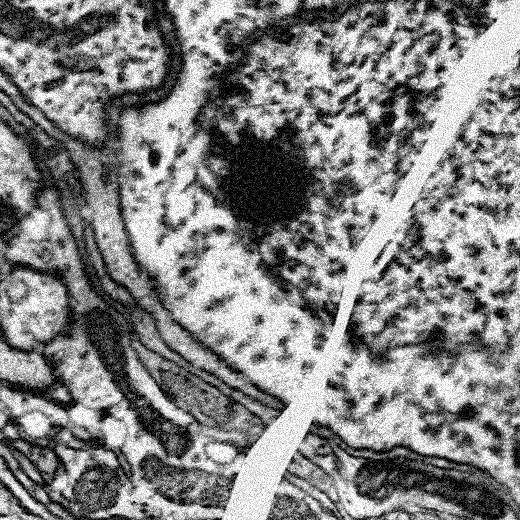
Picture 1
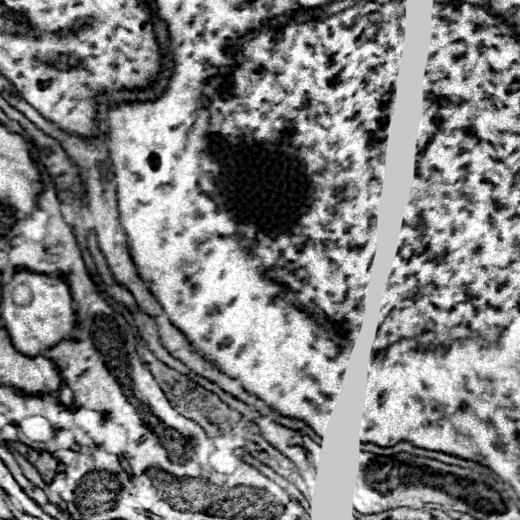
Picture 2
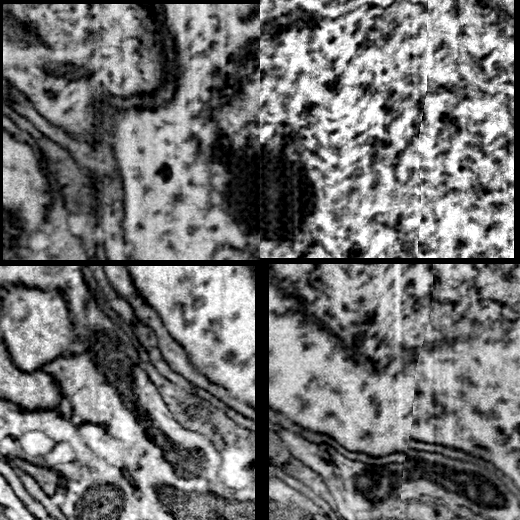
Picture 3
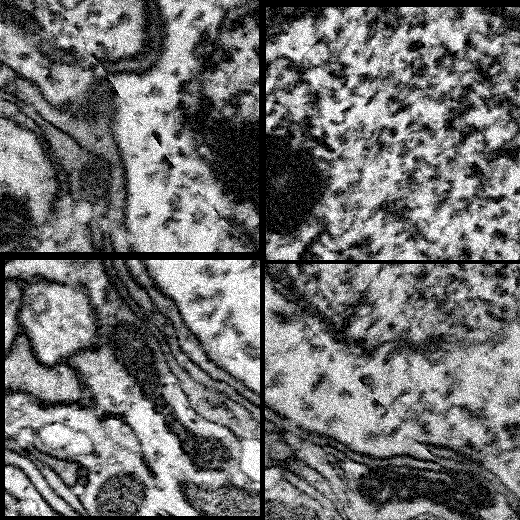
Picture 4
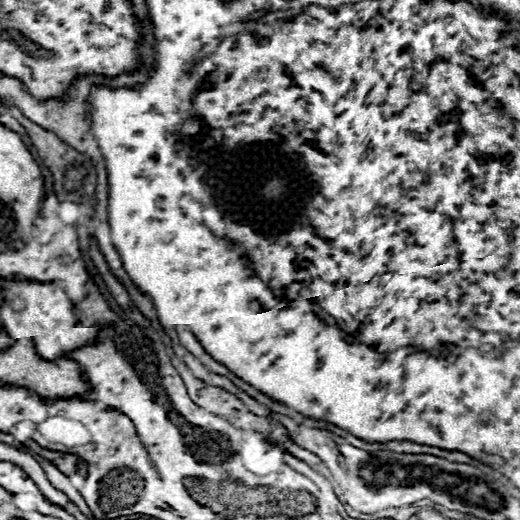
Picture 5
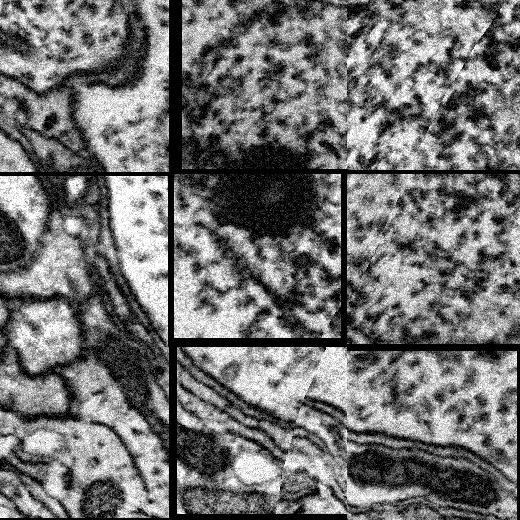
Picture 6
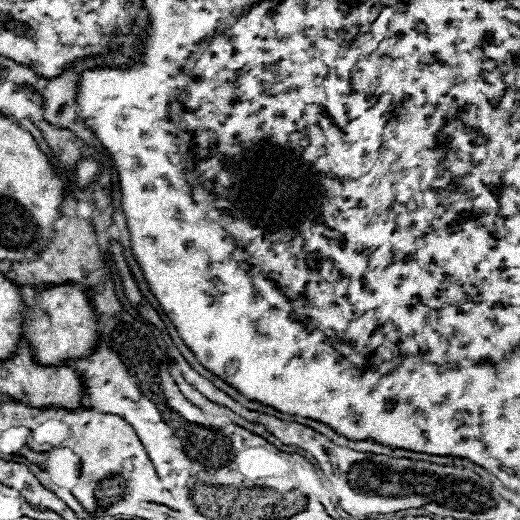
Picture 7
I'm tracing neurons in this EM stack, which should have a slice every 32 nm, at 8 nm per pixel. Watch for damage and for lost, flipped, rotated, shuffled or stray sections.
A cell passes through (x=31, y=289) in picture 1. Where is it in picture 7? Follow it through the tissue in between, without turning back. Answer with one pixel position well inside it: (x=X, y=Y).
(x=61, y=326)

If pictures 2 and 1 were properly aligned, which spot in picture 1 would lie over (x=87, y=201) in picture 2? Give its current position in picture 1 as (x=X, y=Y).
(x=89, y=199)

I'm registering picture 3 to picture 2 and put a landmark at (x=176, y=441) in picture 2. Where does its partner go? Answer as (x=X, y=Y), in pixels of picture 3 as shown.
(x=181, y=456)

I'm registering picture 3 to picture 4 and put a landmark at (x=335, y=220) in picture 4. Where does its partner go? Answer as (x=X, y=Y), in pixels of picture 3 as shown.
(x=329, y=229)

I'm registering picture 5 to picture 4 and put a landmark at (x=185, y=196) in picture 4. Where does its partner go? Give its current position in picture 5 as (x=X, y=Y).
(x=168, y=197)

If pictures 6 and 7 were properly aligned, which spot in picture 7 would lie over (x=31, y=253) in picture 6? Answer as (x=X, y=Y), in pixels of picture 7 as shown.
(x=42, y=238)

